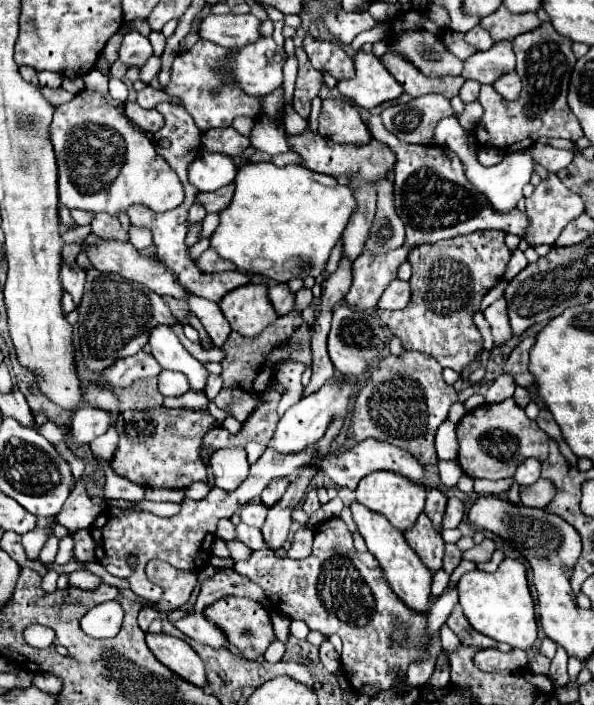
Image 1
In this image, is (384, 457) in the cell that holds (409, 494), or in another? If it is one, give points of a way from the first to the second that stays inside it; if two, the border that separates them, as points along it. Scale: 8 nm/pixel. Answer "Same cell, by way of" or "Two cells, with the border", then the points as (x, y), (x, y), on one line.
Two cells, with the border (357, 488), (366, 476), (370, 476), (374, 472), (393, 472), (398, 476), (406, 477), (409, 481), (412, 481), (412, 484), (425, 487)

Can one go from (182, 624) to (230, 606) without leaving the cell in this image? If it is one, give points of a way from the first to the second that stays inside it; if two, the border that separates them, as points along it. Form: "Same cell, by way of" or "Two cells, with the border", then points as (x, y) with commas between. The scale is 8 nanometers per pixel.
Two cells, with the border (202, 613), (209, 621), (211, 621), (212, 624), (216, 625), (216, 628), (220, 629), (220, 632), (224, 633), (224, 636), (227, 638), (228, 647)

